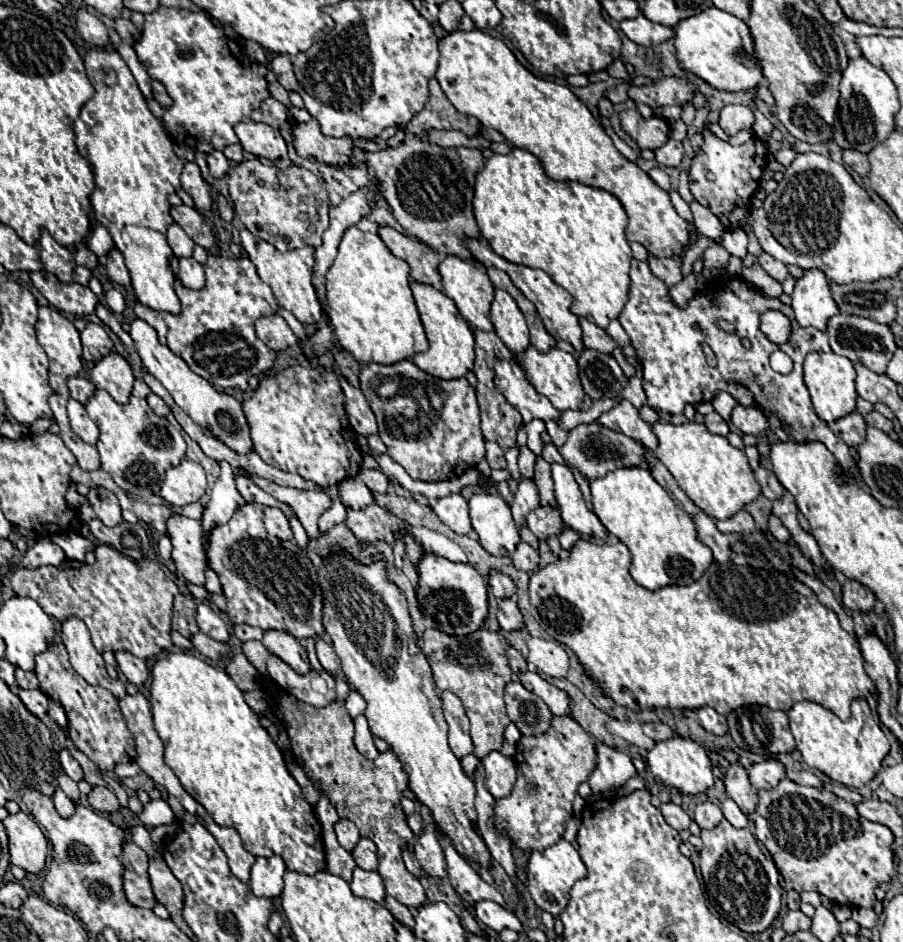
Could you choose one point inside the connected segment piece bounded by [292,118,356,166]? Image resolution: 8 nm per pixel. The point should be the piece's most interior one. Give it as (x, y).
(308, 140)

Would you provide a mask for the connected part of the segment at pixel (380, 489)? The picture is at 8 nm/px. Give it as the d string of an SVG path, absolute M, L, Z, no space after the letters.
M362 468L356 478L362 480L362 482L364 482L372 492L376 492L376 494L386 494L386 492L388 492L388 478L386 478L380 470Z

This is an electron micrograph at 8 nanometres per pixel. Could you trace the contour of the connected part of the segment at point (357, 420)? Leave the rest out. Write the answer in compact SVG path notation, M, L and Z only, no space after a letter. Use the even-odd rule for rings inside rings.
M340 378L342 380L342 390L344 390L344 396L346 396L346 414L348 414L348 420L350 420L350 426L362 434L362 436L370 436L370 434L378 434L378 426L376 426L376 416L374 412L370 410L364 394L360 388L354 388L348 384L346 378Z

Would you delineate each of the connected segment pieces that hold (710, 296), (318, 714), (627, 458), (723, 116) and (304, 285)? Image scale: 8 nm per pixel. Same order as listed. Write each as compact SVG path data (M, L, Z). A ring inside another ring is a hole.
M634 258L630 278L630 300L622 310L624 314L620 314L622 318L618 320L630 336L636 356L642 364L642 386L646 390L650 408L658 408L668 414L680 414L686 404L700 404L702 400L710 402L718 392L728 392L740 406L758 408L764 414L776 416L780 424L790 430L792 440L798 440L798 444L802 444L802 440L822 440L822 444L826 444L826 448L830 448L834 454L840 474L858 478L856 458L852 458L850 446L838 440L826 422L814 414L808 388L802 382L802 362L806 352L830 348L826 332L816 328L802 328L794 320L794 310L788 304L780 302L778 298L768 298L742 276L714 278L706 284L704 290L694 294L686 308L678 308L668 298L670 288L650 272L646 262ZM766 310L780 310L790 318L792 336L786 344L778 346L760 332L760 314ZM716 318L732 322L736 326L736 334L730 336L716 328ZM742 338L750 340L748 350L742 346ZM776 350L786 352L794 362L790 374L778 374L770 368L768 358Z
M282 692L276 696L276 702L284 712L284 726L292 740L292 750L304 762L306 774L316 780L340 816L352 820L358 826L360 836L370 838L376 844L380 858L378 874L384 878L386 892L408 908L426 904L428 898L424 886L406 870L400 856L402 846L414 834L406 824L404 812L398 808L402 792L408 790L408 776L398 754L386 750L376 760L366 760L366 756L354 748L354 724L338 702L332 702L326 708L314 708ZM338 800L342 806L338 806Z
M580 424L576 426L574 430L570 430L568 434L568 440L566 444L560 448L560 454L564 456L564 460L578 468L588 480L594 480L594 478L600 478L616 468L624 468L624 466L640 466L640 468L648 468L646 464L646 448L620 434L620 432L614 432L614 430L608 430L608 428L602 428L598 424Z
M730 104L730 106L722 108L718 124L720 124L720 128L728 136L734 136L734 134L738 134L744 128L752 128L752 124L754 124L754 112L752 112L750 106Z
M248 230L240 232L242 248L256 266L256 272L264 284L268 284L278 300L278 306L292 312L302 324L320 324L322 322L322 304L316 296L314 284L312 284L312 270L314 270L314 248L304 246L290 252L278 252L272 244L264 242L262 238L254 238Z

